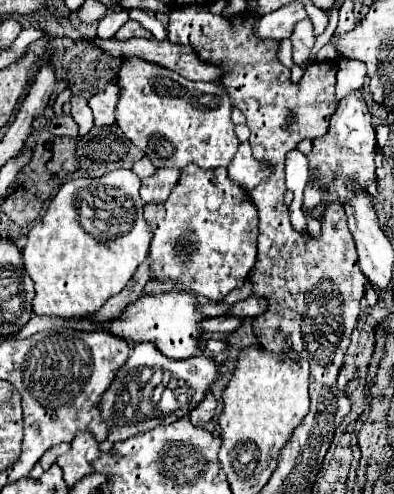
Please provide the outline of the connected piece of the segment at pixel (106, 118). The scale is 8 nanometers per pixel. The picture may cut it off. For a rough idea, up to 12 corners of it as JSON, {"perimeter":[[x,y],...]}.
{"perimeter":[[111,82],[89,98],[95,126],[115,122],[119,100],[117,84]]}

